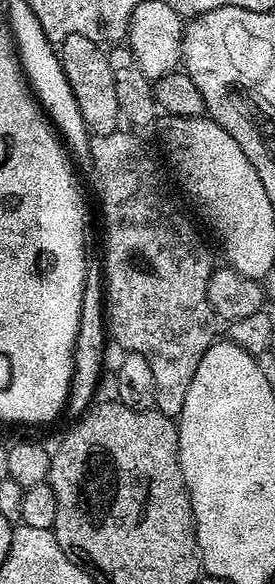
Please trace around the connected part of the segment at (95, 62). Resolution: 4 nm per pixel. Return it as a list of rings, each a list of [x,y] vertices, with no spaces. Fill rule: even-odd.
[[[73,33],[73,37],[65,37],[65,41],[58,44],[57,50],[60,65],[64,69],[65,77],[68,78],[70,88],[73,89],[73,96],[77,99],[77,105],[81,109],[81,115],[91,135],[104,135],[120,130],[121,116],[117,105],[117,85],[113,85],[113,69],[109,69],[107,51],[100,44],[89,41],[89,37],[81,37],[81,33]]]

